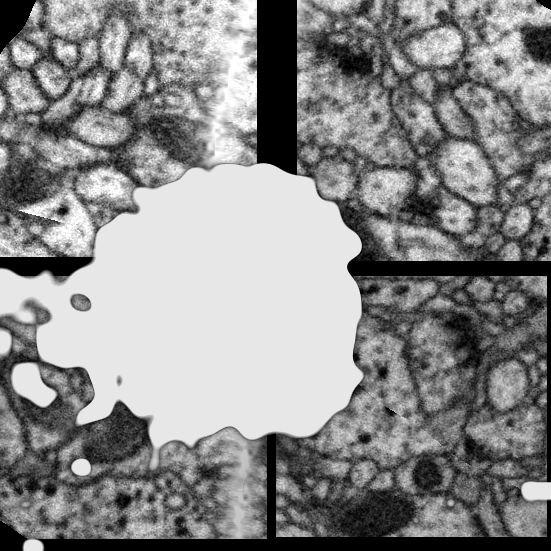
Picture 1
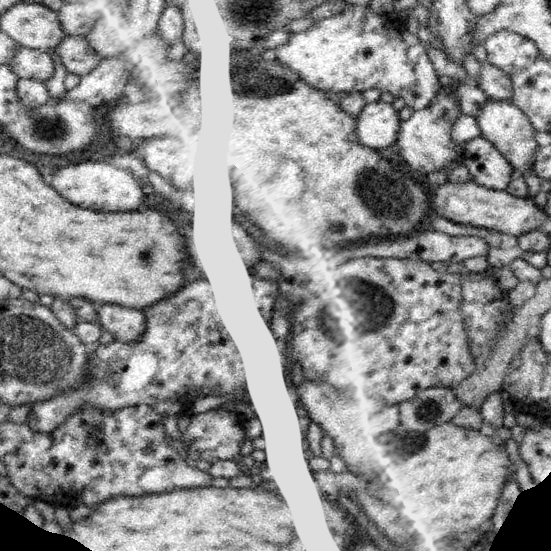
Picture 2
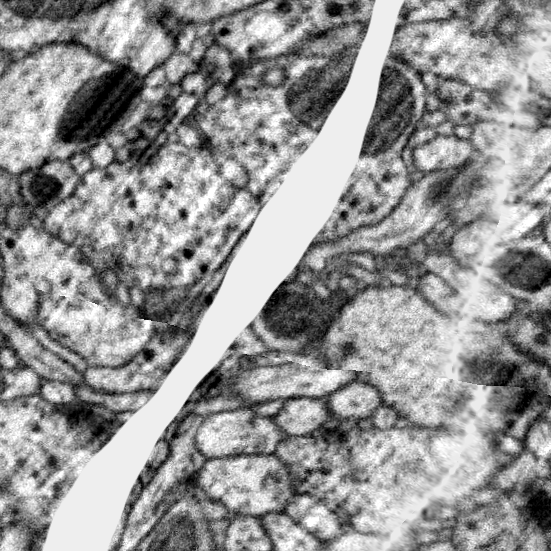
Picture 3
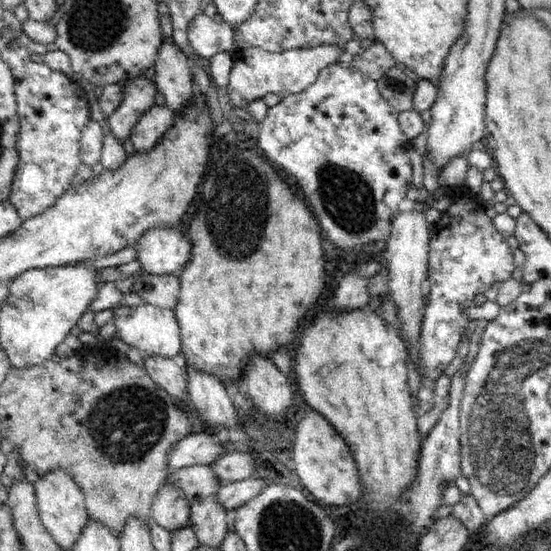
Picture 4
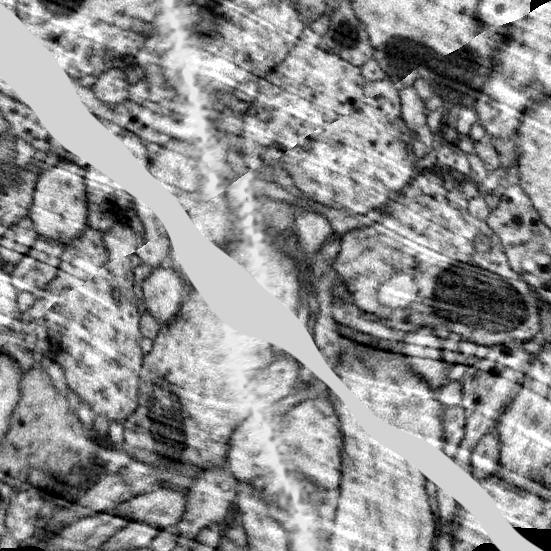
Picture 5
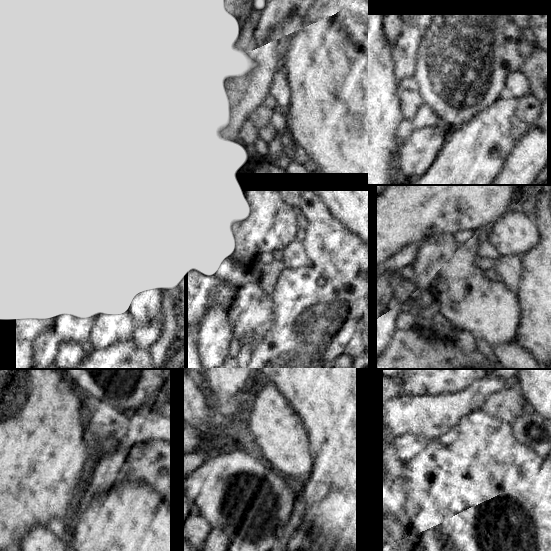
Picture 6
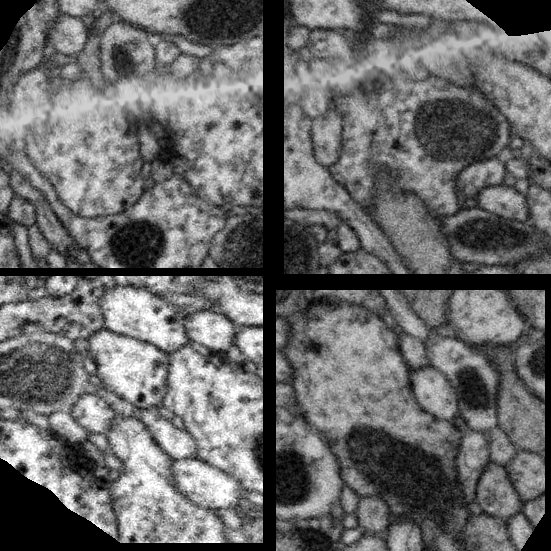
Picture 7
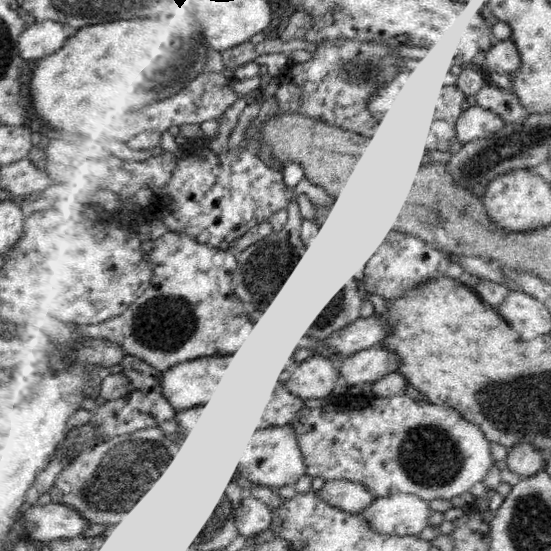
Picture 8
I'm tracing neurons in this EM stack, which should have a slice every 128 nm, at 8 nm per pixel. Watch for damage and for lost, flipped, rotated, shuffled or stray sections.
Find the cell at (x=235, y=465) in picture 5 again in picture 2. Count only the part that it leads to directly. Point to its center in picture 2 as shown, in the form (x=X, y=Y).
(x=169, y=160)

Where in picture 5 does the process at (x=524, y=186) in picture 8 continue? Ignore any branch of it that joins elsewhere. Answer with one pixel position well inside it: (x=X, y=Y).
(x=313, y=438)

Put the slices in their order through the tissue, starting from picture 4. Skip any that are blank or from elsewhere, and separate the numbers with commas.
4, 6, 2, 1, 5, 3, 7, 8

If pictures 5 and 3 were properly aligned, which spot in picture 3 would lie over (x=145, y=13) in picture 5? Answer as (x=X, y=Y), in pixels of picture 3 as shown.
(x=40, y=408)

